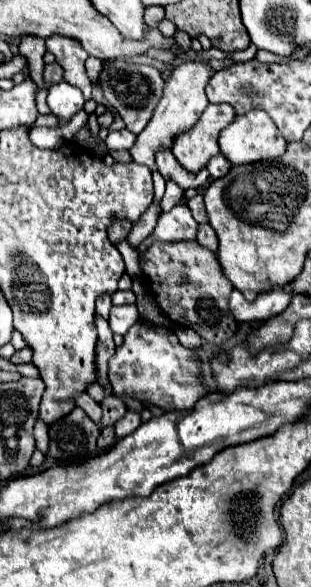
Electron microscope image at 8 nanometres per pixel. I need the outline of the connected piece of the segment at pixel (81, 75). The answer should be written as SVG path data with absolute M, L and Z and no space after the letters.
M54 36L54 38L46 40L46 48L56 56L56 62L64 70L62 80L70 86L80 88L84 98L90 100L92 82L84 70L84 62L86 62L88 54L84 52L84 48L80 48L80 42L66 38L66 36Z

